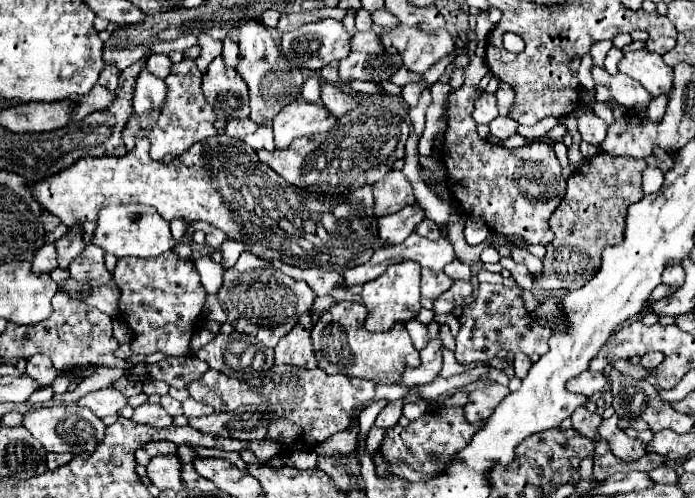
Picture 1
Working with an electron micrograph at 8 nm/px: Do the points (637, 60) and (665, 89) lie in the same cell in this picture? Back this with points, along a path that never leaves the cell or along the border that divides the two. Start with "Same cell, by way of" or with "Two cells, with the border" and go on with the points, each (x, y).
Same cell, by way of (653, 70)

